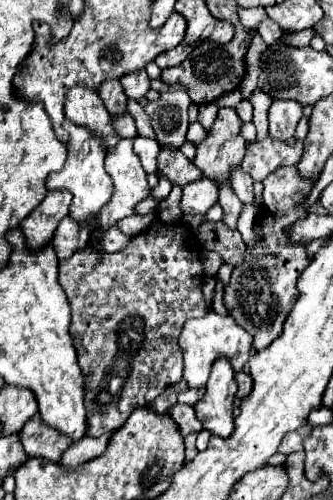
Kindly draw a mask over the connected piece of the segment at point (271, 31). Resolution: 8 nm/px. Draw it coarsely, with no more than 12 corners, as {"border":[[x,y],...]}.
{"border":[[269,17],[259,23],[257,33],[267,45],[283,35]]}

